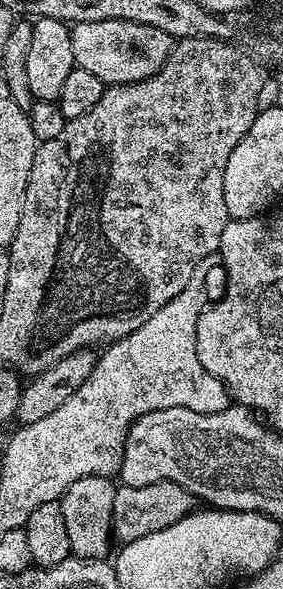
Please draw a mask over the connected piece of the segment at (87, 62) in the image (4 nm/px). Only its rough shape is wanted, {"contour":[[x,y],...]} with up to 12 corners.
{"contour":[[127,19],[72,26],[75,66],[106,87],[146,81],[175,41]]}

